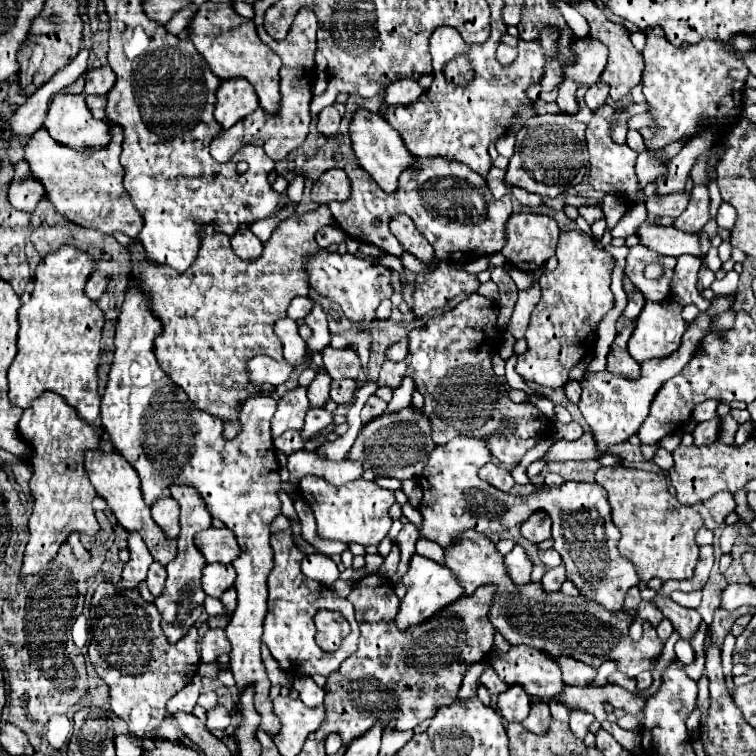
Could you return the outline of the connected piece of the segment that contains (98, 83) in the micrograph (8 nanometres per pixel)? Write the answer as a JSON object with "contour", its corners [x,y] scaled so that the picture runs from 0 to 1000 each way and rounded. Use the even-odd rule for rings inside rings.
{"contour":[[[132,87],[124,90],[122,95],[116,95],[114,101],[114,124],[143,124],[143,119],[148,119],[153,108],[153,98],[148,95],[146,87]]]}

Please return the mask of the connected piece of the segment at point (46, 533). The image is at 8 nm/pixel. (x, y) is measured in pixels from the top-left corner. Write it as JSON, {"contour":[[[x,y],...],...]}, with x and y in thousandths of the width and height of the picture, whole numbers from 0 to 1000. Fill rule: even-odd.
{"contour":[[[53,521],[40,540],[32,542],[26,556],[26,574],[42,590],[42,656],[48,656],[45,677],[40,683],[40,717],[32,730],[29,759],[48,759],[58,754],[74,735],[79,720],[95,704],[124,709],[132,696],[124,683],[122,661],[130,656],[116,635],[111,619],[111,598],[132,593],[132,574],[116,558],[103,553],[101,542],[90,537],[77,521]]]}

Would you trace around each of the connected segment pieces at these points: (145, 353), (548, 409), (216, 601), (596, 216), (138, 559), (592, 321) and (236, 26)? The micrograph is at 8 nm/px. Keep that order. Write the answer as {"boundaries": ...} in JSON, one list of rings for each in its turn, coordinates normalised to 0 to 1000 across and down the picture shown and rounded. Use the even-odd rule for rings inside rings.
{"boundaries":[[[[175,362],[175,373],[167,384],[164,402],[156,415],[156,429],[153,429],[153,466],[151,466],[151,479],[146,487],[146,503],[140,511],[140,519],[135,524],[135,563],[146,574],[153,595],[172,611],[172,616],[183,624],[188,635],[188,653],[193,667],[204,667],[212,653],[228,643],[228,640],[251,640],[259,648],[265,648],[265,656],[270,659],[278,680],[283,685],[291,685],[302,701],[310,704],[315,722],[317,722],[317,735],[307,743],[312,751],[312,783],[315,783],[315,802],[310,807],[307,820],[299,828],[307,862],[304,862],[304,886],[312,899],[315,918],[323,913],[323,907],[333,907],[336,913],[336,934],[339,942],[344,944],[344,960],[341,966],[349,966],[357,974],[365,974],[365,966],[370,966],[370,955],[365,944],[360,944],[360,926],[357,926],[357,899],[352,894],[349,878],[344,873],[344,844],[347,844],[347,823],[352,815],[352,765],[360,754],[360,725],[354,720],[357,712],[357,693],[360,688],[370,680],[370,661],[368,661],[368,646],[370,646],[370,627],[368,627],[368,611],[365,611],[365,598],[360,587],[360,574],[357,574],[357,556],[365,542],[365,529],[357,525],[348,525],[335,521],[323,532],[317,542],[317,558],[320,558],[320,571],[310,582],[296,582],[294,566],[296,558],[288,553],[280,553],[272,545],[265,545],[254,537],[254,532],[246,526],[246,521],[220,497],[220,492],[209,484],[206,471],[204,471],[204,450],[209,447],[214,431],[212,423],[201,415],[201,407],[196,405],[196,392],[183,376],[183,368]]],[[[698,521],[701,532],[708,536],[724,553],[733,554],[733,534],[725,526],[714,526],[706,521]]],[[[272,788],[270,807],[275,810],[275,815],[296,815],[296,812],[302,812],[296,799],[291,796],[291,791],[280,791],[280,788]]],[[[770,272],[767,275],[767,286],[778,294],[778,296],[786,296],[788,291],[796,291],[799,288],[799,280],[794,275],[780,275],[780,272]]],[[[172,706],[169,728],[172,728],[172,741],[169,741],[167,749],[164,749],[159,778],[183,780],[185,770],[190,770],[193,757],[196,757],[196,751],[198,751],[198,746],[201,746],[204,741],[201,741],[198,728],[190,722],[190,714],[183,712],[183,706]]],[[[743,307],[735,341],[735,357],[712,368],[717,397],[709,402],[696,437],[698,466],[685,471],[683,481],[683,492],[696,505],[720,513],[749,511],[751,492],[780,466],[791,426],[812,405],[812,389],[807,384],[812,341],[802,331],[791,331],[778,310]]],[[[270,3],[254,26],[249,50],[254,53],[259,66],[272,77],[278,93],[291,106],[325,103],[336,114],[349,148],[368,151],[368,143],[370,143],[370,103],[368,103],[370,74],[365,69],[360,69],[349,56],[344,56],[333,26],[325,26],[317,19],[312,19],[307,5]]]]}

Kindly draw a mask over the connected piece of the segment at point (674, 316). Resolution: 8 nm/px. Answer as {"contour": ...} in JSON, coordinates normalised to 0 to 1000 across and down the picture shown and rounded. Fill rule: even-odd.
{"contour":[[[892,397],[876,402],[854,399],[831,452],[833,471],[841,479],[852,479],[857,474],[881,474],[892,468],[899,460],[907,437],[899,413],[902,405]]]}

